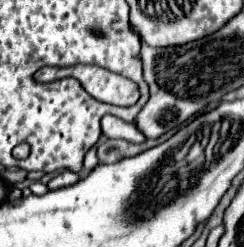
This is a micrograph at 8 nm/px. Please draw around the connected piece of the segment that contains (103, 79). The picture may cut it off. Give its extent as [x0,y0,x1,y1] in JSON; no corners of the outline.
[34,66,140,107]

